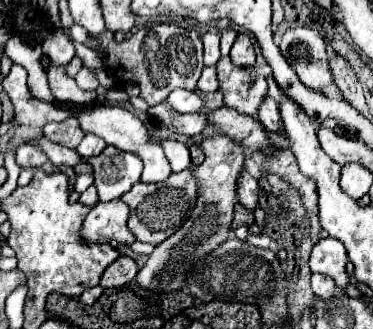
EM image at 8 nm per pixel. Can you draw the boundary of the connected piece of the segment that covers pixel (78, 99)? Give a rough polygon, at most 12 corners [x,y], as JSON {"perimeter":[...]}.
{"perimeter":[[50,68],[48,80],[58,102],[76,106],[96,102],[96,92],[80,90],[64,74]]}

